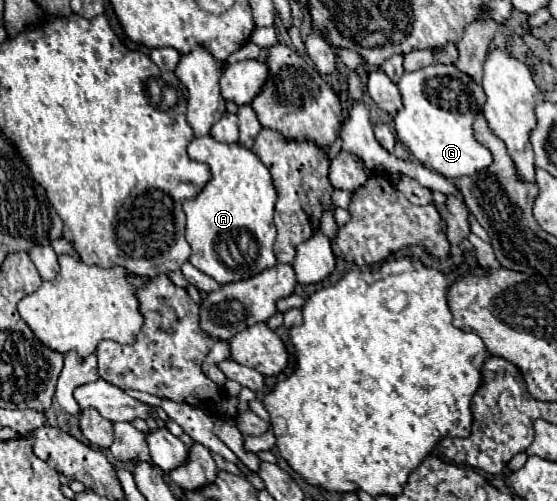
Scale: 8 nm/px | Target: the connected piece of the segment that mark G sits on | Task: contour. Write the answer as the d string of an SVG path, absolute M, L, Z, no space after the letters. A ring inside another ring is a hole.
M435 64L415 72L405 72L397 86L405 104L405 108L395 116L397 136L413 158L449 180L459 180L461 176L471 176L491 166L491 152L477 142L473 132L475 114L485 106L481 84L453 64ZM469 102L473 102L473 110Z

